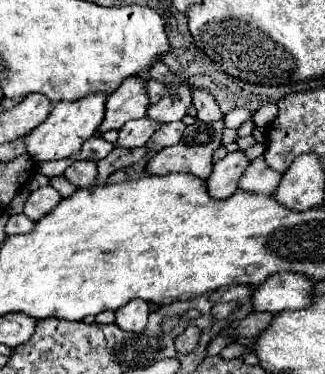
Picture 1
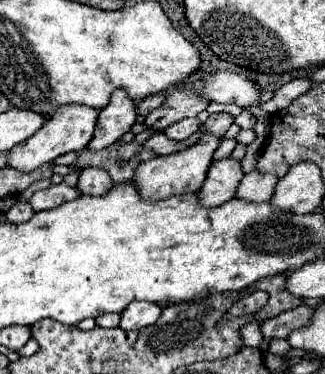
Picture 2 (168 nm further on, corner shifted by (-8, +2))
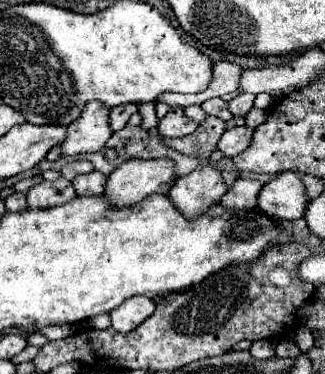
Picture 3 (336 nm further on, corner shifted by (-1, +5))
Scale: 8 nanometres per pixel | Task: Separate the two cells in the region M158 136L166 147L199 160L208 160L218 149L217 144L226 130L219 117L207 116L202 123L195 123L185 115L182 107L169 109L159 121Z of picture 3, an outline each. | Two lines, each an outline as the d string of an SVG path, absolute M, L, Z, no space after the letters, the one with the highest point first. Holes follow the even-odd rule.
M174 107L160 119L156 128L159 130L160 138L179 138L190 135L197 130L197 126L198 123L186 116L182 107Z
M207 116L202 123L199 123L197 130L190 135L179 138L161 138L161 142L183 155L208 160L213 151L218 149L219 138L225 130L225 122L219 117Z

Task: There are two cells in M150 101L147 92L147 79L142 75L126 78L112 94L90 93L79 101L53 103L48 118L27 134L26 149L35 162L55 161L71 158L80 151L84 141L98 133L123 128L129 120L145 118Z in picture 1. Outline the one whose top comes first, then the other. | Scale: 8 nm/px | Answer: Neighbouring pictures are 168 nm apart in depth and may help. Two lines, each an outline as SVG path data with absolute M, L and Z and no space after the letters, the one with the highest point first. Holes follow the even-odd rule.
M142 75L126 78L106 99L105 115L98 133L119 131L129 120L145 118L149 105L147 79Z
M90 93L79 101L61 101L53 103L53 110L48 118L27 134L26 149L35 162L55 161L71 158L80 151L84 141L98 134L98 127L105 115L107 93Z

